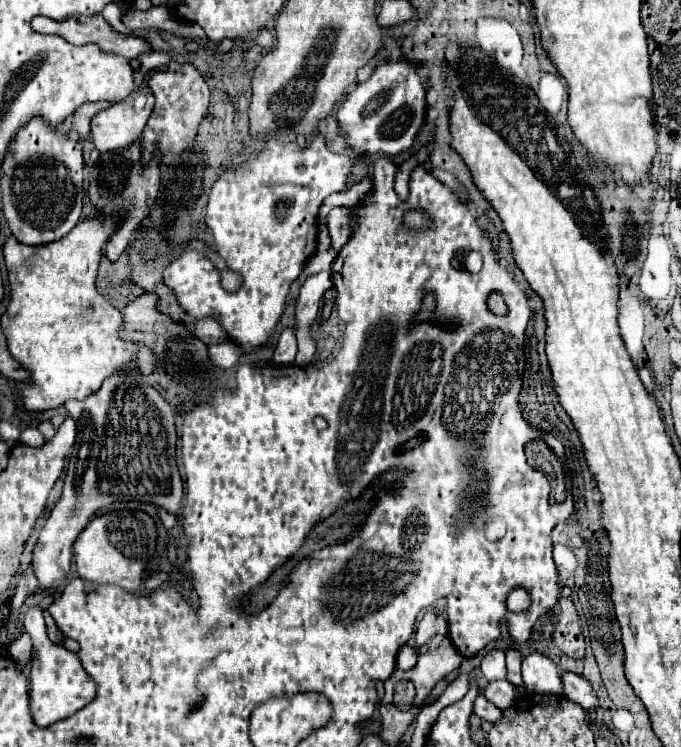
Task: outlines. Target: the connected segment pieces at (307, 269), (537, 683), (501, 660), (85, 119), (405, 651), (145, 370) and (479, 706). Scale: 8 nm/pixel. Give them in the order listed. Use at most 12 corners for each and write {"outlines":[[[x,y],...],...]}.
{"outlines":[[[336,250],[316,252],[304,266],[298,284],[308,276],[330,270]],[[544,654],[522,660],[530,694],[562,694],[556,664]],[[504,650],[482,654],[480,670],[488,680],[506,678]],[[110,102],[84,104],[72,116],[72,130],[86,140],[90,120]],[[402,646],[396,658],[398,670],[410,670],[416,664],[416,650]],[[150,348],[138,350],[136,366],[142,376],[154,370],[156,358]],[[476,698],[474,712],[488,722],[502,720],[502,710],[492,702]]]}

